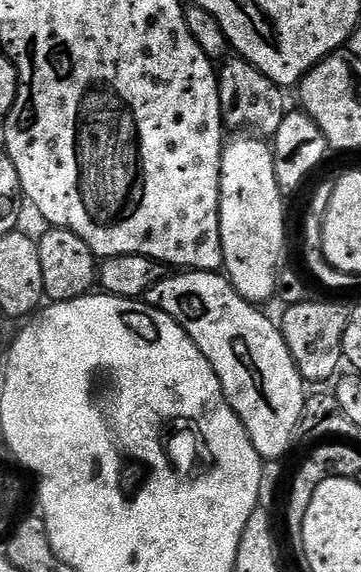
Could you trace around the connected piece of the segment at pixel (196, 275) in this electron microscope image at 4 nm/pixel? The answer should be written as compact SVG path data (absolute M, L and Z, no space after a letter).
M175 271L172 273L175 273L172 277L171 274L165 275L152 289L147 290L145 294L147 304L172 317L187 332L189 339L197 343L201 355L209 359L213 371L217 371L221 391L229 407L233 407L237 419L241 419L257 455L267 463L285 456L295 441L295 432L308 394L303 391L305 382L293 363L293 355L289 355L289 347L283 338L282 328L276 322L274 325L262 313L264 311L262 308L246 301L231 286L231 282L222 272Z

